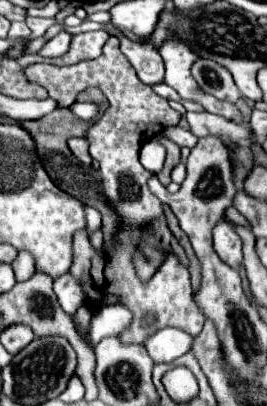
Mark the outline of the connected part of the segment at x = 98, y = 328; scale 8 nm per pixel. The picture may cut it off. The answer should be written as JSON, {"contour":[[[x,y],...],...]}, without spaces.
{"contour":[[[123,304],[101,306],[90,322],[89,336],[92,345],[98,344],[107,336],[118,336],[121,332],[125,332],[131,320],[133,320],[133,314]]]}

